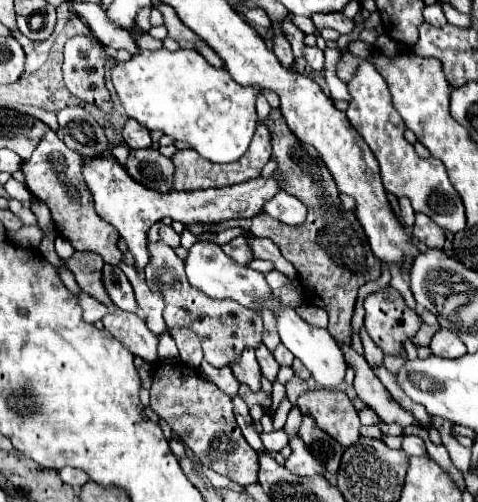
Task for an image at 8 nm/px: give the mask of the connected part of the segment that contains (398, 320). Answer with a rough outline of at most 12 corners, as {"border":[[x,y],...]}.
{"border":[[387,287],[365,299],[365,329],[385,355],[399,355],[423,325]]}

